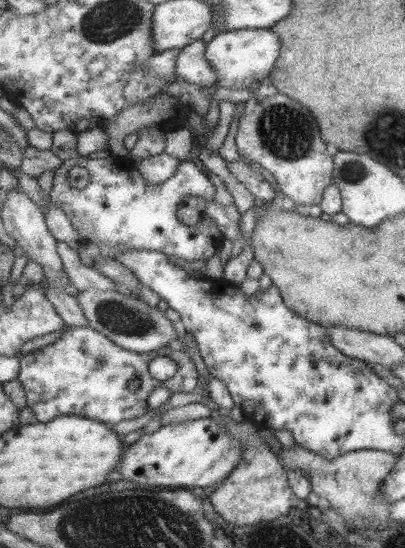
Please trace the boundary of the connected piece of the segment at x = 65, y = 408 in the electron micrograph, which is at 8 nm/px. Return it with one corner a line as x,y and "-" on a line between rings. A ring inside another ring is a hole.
64,325
62,335
53,343
21,354
17,380
24,388
27,407
38,422
44,423
63,415
77,415
112,425
145,413
146,398
155,387
164,386
173,393
192,392
198,376
188,354
180,350
173,351
168,346
162,346
155,351
138,354
118,347
91,327
-
154,356
169,357
175,361
178,373
164,381
150,377
147,365
-
129,379
140,379
140,385
134,392
126,388

